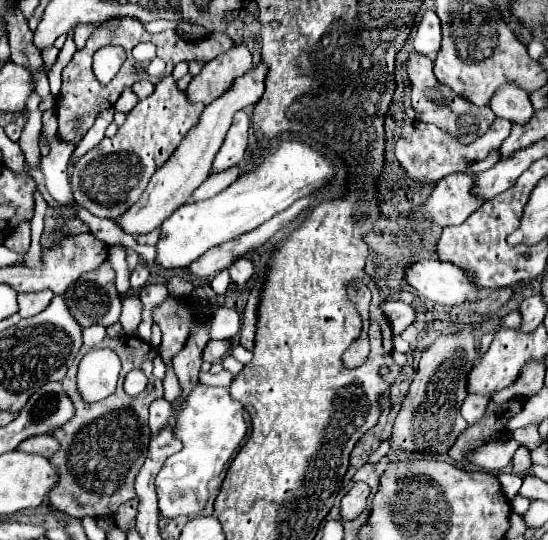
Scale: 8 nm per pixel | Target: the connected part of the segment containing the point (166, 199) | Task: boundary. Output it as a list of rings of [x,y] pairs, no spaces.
[[[261,60],[251,72],[247,72],[247,76],[239,76],[239,80],[235,80],[235,84],[231,84],[231,88],[223,96],[215,98],[215,102],[205,106],[205,110],[201,112],[199,124],[195,128],[191,128],[191,132],[187,132],[187,136],[181,140],[179,148],[163,164],[163,168],[159,168],[153,174],[141,200],[137,200],[135,206],[131,206],[123,216],[119,216],[115,220],[123,228],[123,232],[133,234],[133,236],[147,234],[147,232],[159,228],[163,224],[163,220],[167,216],[171,216],[171,212],[175,212],[175,208],[185,204],[185,200],[191,196],[191,192],[195,188],[199,188],[201,182],[209,176],[213,158],[219,152],[227,130],[231,128],[233,114],[237,110],[253,106],[261,98],[261,94],[265,90],[265,76],[267,76],[267,66]]]

